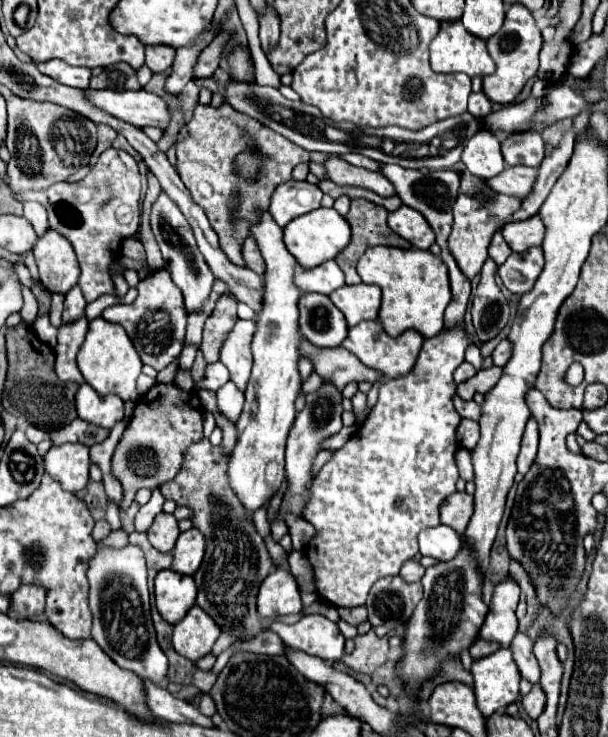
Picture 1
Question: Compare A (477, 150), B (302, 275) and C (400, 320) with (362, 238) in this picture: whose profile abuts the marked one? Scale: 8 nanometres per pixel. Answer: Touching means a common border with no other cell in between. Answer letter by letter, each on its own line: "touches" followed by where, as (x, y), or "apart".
A: apart
B: touches (341, 270)
C: touches (372, 246)

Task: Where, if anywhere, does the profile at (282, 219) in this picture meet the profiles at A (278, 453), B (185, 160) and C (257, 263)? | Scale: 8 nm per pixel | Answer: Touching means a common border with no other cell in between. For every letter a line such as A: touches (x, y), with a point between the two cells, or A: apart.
A: touches (273, 220)
B: touches (274, 190)
C: apart

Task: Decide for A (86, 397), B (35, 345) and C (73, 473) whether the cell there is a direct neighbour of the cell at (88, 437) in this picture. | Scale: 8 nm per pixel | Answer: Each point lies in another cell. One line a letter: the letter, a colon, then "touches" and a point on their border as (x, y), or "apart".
A: touches (94, 423)
B: touches (62, 427)
C: touches (72, 442)

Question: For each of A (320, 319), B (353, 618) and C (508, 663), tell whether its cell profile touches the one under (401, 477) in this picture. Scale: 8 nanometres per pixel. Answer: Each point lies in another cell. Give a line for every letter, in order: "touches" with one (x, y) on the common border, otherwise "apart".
A: apart
B: touches (351, 607)
C: apart

